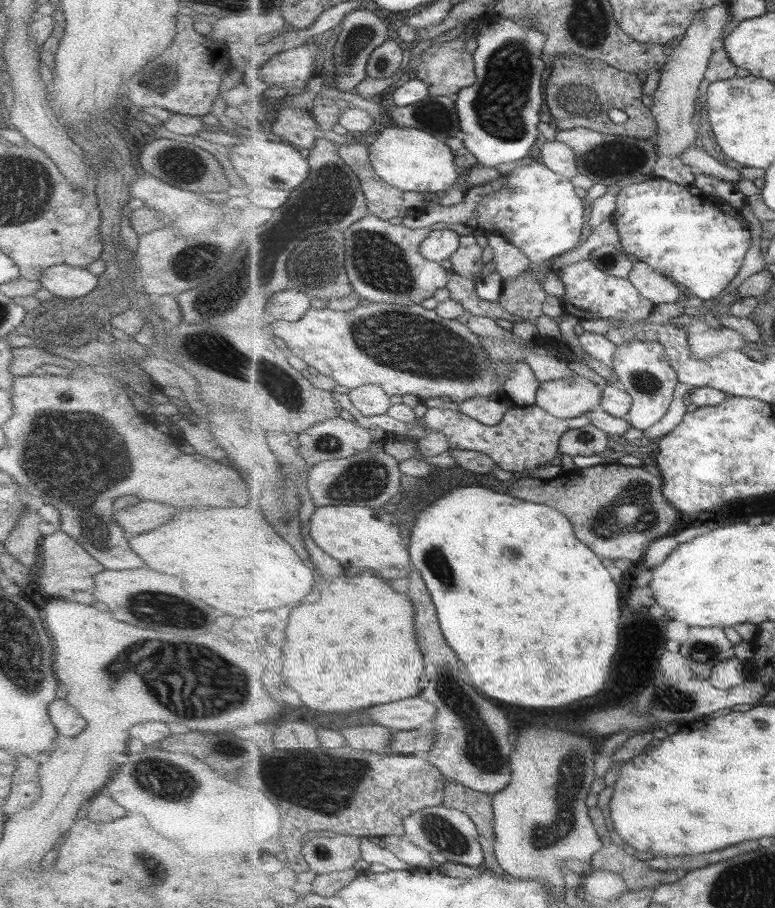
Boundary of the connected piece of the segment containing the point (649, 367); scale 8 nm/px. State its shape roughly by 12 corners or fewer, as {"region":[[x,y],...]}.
{"region":[[635,337],[612,359],[634,400],[632,428],[655,426],[680,376],[665,345]]}

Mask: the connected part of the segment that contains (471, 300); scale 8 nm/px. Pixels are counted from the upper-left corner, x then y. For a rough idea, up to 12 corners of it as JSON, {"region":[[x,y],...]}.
{"region":[[457,273],[448,276],[452,299],[477,316],[502,318],[511,323],[523,318],[498,302],[483,300],[476,281]]}

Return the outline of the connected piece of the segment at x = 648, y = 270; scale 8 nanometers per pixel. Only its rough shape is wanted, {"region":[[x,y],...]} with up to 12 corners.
{"region":[[635,262],[628,280],[656,305],[685,295],[646,262]]}

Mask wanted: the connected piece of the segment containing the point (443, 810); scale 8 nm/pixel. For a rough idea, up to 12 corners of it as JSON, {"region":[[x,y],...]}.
{"region":[[443,805],[403,819],[405,836],[427,852],[479,868],[476,824]]}

